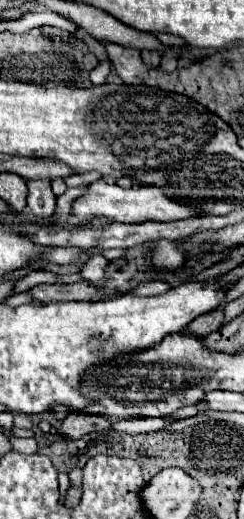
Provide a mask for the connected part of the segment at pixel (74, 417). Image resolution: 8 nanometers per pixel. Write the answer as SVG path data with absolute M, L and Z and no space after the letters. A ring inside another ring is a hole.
M69 413L61 423L61 431L69 439L79 439L91 431L107 431L107 429L111 429L111 419L85 413Z

